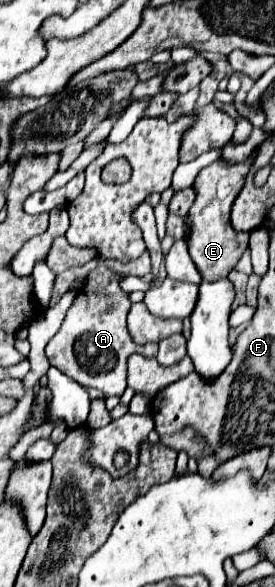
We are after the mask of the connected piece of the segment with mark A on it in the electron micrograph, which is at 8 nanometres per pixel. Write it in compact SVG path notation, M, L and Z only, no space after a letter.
M97 267L85 287L81 287L75 297L61 329L47 343L45 348L50 365L71 375L83 387L95 387L105 393L105 397L121 397L127 387L127 357L139 353L143 357L155 357L157 345L135 345L127 331L127 313L131 307L129 295L119 287L121 275L109 271L107 267Z

